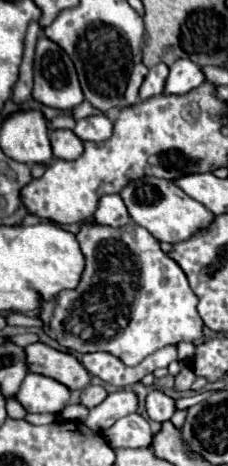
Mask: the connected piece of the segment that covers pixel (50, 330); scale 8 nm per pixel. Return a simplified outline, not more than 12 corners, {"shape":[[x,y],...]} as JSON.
{"shape":[[134,221],[84,223],[78,289],[44,331],[128,367],[204,325],[182,269]]}

